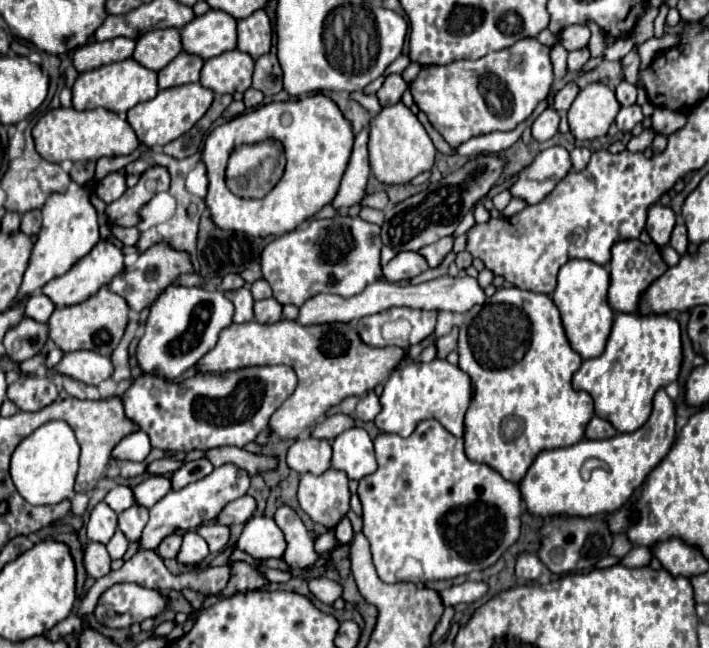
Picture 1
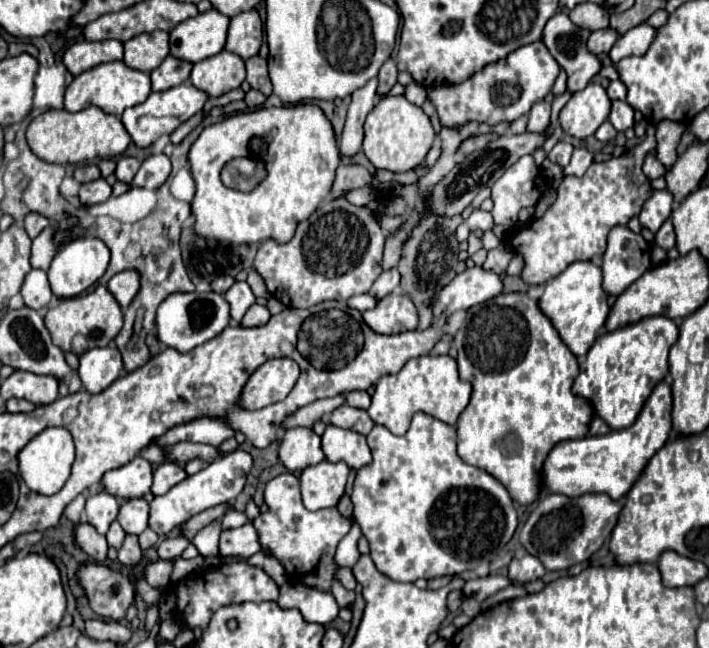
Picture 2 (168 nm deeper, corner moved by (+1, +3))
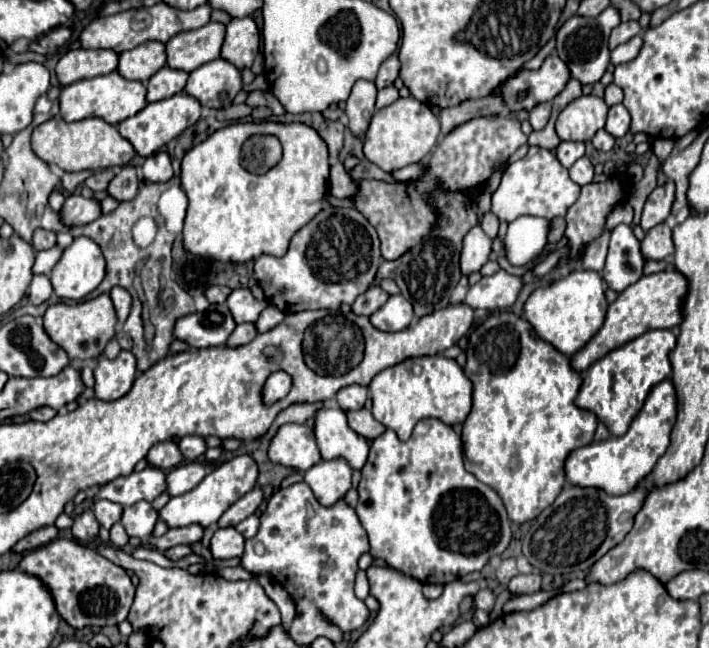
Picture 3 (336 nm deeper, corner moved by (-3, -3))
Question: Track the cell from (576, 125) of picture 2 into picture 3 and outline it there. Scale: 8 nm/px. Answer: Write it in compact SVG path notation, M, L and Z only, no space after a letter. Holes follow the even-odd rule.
M581 95L571 101L557 119L557 135L561 141L589 141L605 127L609 107L601 97Z

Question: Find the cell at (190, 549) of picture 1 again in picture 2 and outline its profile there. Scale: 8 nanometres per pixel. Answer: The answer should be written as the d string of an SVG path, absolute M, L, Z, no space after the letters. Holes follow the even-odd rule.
M213 521L205 529L201 529L191 543L197 547L197 551L203 557L215 557L219 553L219 549L217 549L217 545L219 545L219 533L221 533L221 525L219 525L219 521Z

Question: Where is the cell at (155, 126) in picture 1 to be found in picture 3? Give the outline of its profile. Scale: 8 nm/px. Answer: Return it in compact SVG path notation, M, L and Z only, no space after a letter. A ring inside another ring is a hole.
M177 93L177 95L169 97L169 99L149 103L137 115L121 121L119 123L119 133L135 147L135 151L141 157L149 157L149 155L157 153L165 143L179 137L187 127L195 125L199 115L201 115L201 103L195 97L187 95L187 93Z

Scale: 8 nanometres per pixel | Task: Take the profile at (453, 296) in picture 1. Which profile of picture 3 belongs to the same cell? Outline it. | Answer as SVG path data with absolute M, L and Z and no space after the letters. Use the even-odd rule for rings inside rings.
M505 269L489 277L481 277L479 283L471 285L465 303L473 309L505 309L511 307L521 289L521 277L509 275Z

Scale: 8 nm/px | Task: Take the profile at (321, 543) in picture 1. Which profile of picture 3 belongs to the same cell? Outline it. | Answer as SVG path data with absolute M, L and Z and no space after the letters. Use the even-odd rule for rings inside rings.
M293 483L291 487L275 491L271 495L271 499L267 501L267 509L261 515L261 525L259 525L257 535L245 543L241 567L245 567L251 573L265 573L265 575L273 577L277 583L281 583L289 591L299 613L309 615L311 611L319 609L335 625L339 625L341 631L355 631L369 617L369 609L365 607L365 603L361 599L357 599L353 593L355 573L359 569L357 559L365 551L369 551L367 533L365 533L363 525L359 523L355 509L347 507L347 503L343 499L339 503L335 503L333 507L321 507L305 483Z

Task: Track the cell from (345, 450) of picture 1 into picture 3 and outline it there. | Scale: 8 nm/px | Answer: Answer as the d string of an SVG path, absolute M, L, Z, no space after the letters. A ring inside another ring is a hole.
M323 407L315 417L315 437L323 459L345 459L353 469L367 463L369 443L365 437L349 429L345 411Z

